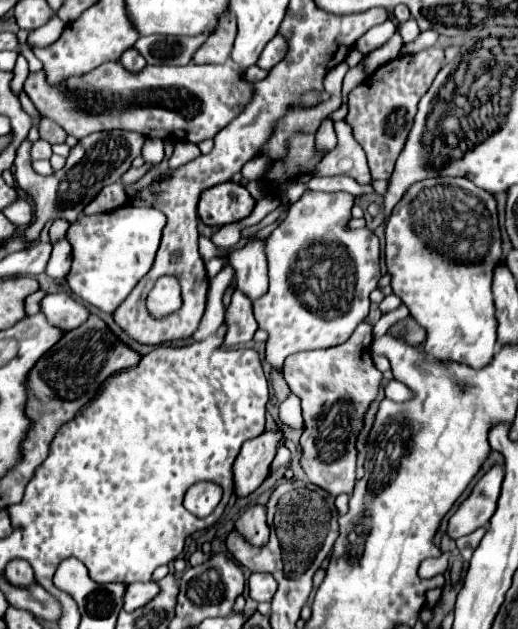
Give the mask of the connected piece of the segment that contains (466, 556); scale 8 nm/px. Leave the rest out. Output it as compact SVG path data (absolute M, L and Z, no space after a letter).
M483 527L483 529L477 529L477 531L473 531L471 535L467 535L467 537L461 537L456 540L456 545L461 553L463 560L466 563L471 560L477 545L479 545L479 541L481 541L481 537L485 535L485 531L487 531L487 527Z

